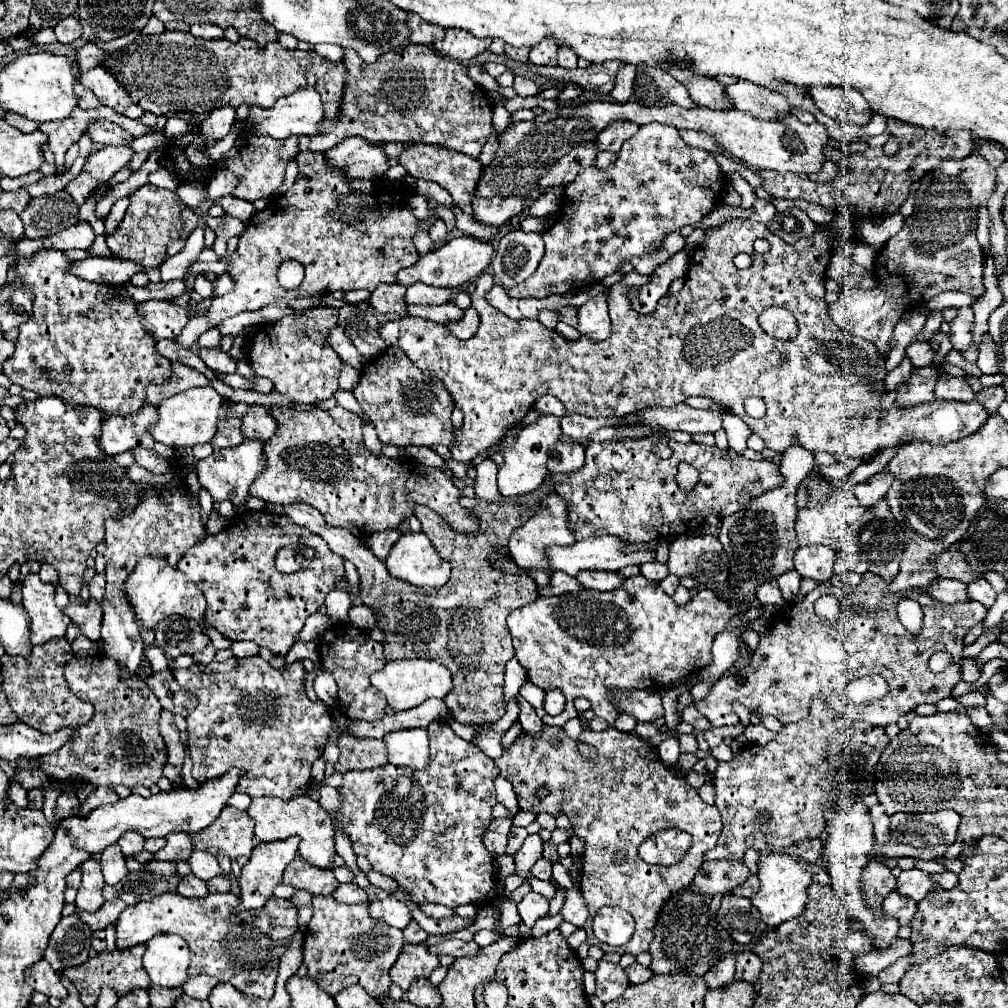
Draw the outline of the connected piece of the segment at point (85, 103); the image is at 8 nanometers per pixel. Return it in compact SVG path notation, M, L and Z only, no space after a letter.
M76 81L76 97L80 97L78 107L82 107L82 109L96 109L96 107L100 107L96 95L92 91L88 91L86 87L82 87L78 81Z

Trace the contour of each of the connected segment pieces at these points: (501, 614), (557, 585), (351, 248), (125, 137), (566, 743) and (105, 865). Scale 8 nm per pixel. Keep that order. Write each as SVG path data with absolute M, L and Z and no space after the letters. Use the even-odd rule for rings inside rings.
M506 499L504 505L480 501L470 515L480 523L478 533L456 533L444 517L436 511L418 505L416 517L422 523L422 531L434 543L440 557L452 561L452 577L442 589L412 589L406 581L396 581L384 561L376 559L368 547L360 543L358 537L344 529L330 527L318 509L292 503L284 507L284 513L298 525L320 535L328 547L344 559L350 559L360 575L360 599L362 605L374 609L376 627L384 631L384 657L392 659L432 659L450 669L452 691L444 697L444 703L452 711L454 719L464 725L496 723L506 713L506 699L502 691L504 665L514 657L512 637L508 633L506 617L512 609L532 603L536 593L536 583L528 575L504 575L492 569L488 555L500 547L508 555L510 533L522 527L536 507L524 507L518 499Z
M562 571L552 573L550 577L550 587L538 587L540 595L562 595L562 593L570 593L570 591L578 591L582 589L576 577L570 577Z
M302 151L298 153L296 163L298 177L294 185L248 221L246 231L240 235L236 253L228 257L228 273L236 283L234 291L214 297L206 313L188 321L176 339L180 347L188 349L204 331L220 325L228 317L244 311L258 311L276 299L310 297L318 293L352 289L374 291L378 285L392 285L396 283L396 273L400 269L418 261L420 255L412 243L412 237L420 227L428 229L428 223L420 223L408 209L406 201L412 195L410 189L404 189L400 183L390 183L388 189L376 189L372 195L362 195L374 197L382 203L384 215L376 215L372 211L342 203L346 195L360 193L350 189L348 179L340 171L332 171L326 165L324 153ZM360 213L364 213L364 221L358 221ZM286 259L294 259L306 269L306 277L298 289L284 289L278 283L276 273Z
M96 121L88 127L86 133L92 135L94 143L102 145L132 145L132 141L136 139L132 133L110 121Z
M544 727L538 739L522 733L522 739L514 741L510 751L504 751L504 755L496 759L496 765L500 775L514 785L520 809L536 813L546 811L554 817L562 811L574 825L576 835L586 841L580 889L590 909L590 919L584 925L588 943L598 945L604 953L614 951L620 955L638 955L648 951L648 945L654 939L658 911L664 901L674 891L680 891L692 883L704 861L704 851L716 845L722 831L720 811L714 805L706 805L698 797L696 789L664 767L656 747L618 729L608 729L602 733L582 731L578 741L566 737L560 727ZM552 739L558 739L560 747L552 747ZM578 743L588 743L594 747L596 759L584 759L578 751ZM542 785L546 785L552 795L538 799L536 789ZM668 827L688 831L692 835L692 845L680 863L670 867L652 867L638 857L638 845L654 831ZM616 851L626 853L626 861L622 865L612 861ZM606 905L620 907L634 917L636 929L626 945L602 945L594 937L592 917Z
M118 843L104 849L104 853L100 855L100 865L102 865L102 873L104 873L104 879L108 885L116 885L118 881L122 881L128 875L126 861L124 861L124 855L120 853Z

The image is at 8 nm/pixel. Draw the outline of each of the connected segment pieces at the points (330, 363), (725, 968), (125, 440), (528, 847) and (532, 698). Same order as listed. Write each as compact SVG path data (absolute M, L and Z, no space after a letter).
M322 307L310 309L306 315L294 319L284 317L276 325L260 325L250 335L250 353L248 361L254 367L256 375L268 377L274 381L276 391L290 395L296 403L312 403L318 399L328 399L338 389L340 357L328 345L328 329L336 327L338 309Z
M728 953L714 969L704 975L708 989L722 989L734 981L734 953Z
M144 405L140 413L128 415L128 417L110 417L102 423L102 435L100 435L100 447L108 455L124 453L136 447L142 449L154 449L154 439L146 431L146 427L156 421L158 409L154 405Z
M528 835L526 843L516 853L516 869L518 869L518 875L522 875L524 879L530 877L532 865L542 857L542 843L544 841L540 839L540 835Z
M526 681L522 687L520 687L520 697L524 697L532 707L542 707L544 703L544 689L532 685L530 681Z

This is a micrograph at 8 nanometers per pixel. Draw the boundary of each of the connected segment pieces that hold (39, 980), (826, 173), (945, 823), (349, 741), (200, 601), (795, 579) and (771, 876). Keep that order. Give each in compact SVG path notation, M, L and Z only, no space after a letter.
M38 961L36 965L30 965L26 969L26 983L38 991L44 993L46 997L58 997L64 999L68 995L68 991L64 989L64 985L60 983L58 973L48 965L48 961Z
M826 161L822 171L818 175L810 175L810 179L816 183L830 183L836 179L836 175L838 175L838 167L832 161Z
M936 811L936 813L896 813L890 817L890 841L880 849L884 857L912 857L912 859L936 859L948 853L948 847L956 841L956 831L960 825L960 815L956 811Z
M338 733L340 759L336 763L338 773L352 769L374 769L388 763L388 753L382 739L356 739L350 733Z
M152 557L140 559L134 573L124 581L122 591L134 609L136 623L138 623L140 631L142 629L154 631L156 625L164 617L170 617L170 615L180 615L186 619L200 621L204 617L204 611L206 611L206 599L200 593L200 589L192 581L188 581L184 577L184 573L170 567L164 559L152 559Z
M788 571L788 573L780 575L776 581L778 581L778 585L780 585L780 591L782 591L784 599L786 599L786 601L792 601L792 597L798 593L798 587L800 587L802 577L800 577L796 571Z
M770 853L770 855L762 855L758 861L758 873L756 877L760 879L760 889L758 893L752 895L752 905L760 911L764 923L768 927L778 927L784 921L796 919L798 915L802 915L804 905L808 901L806 897L806 889L812 883L812 875L806 873L798 859L788 855L788 853Z

